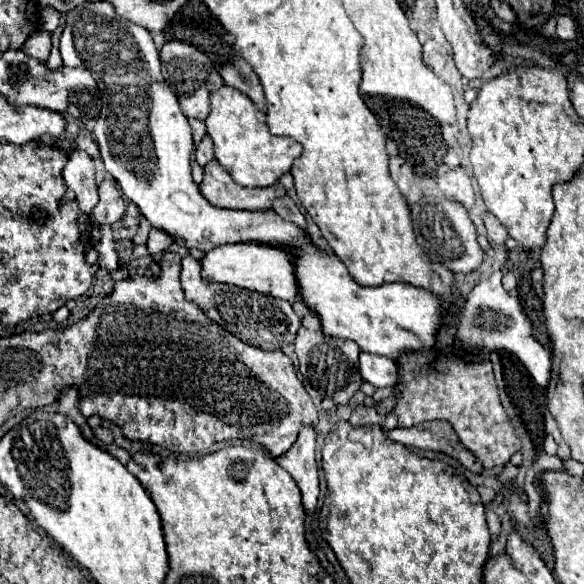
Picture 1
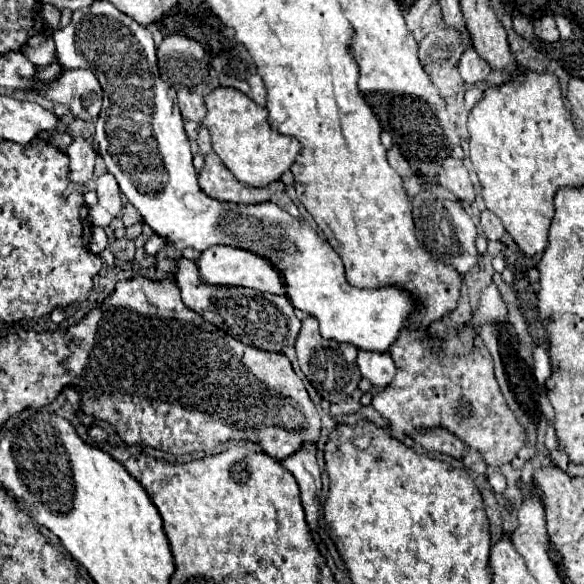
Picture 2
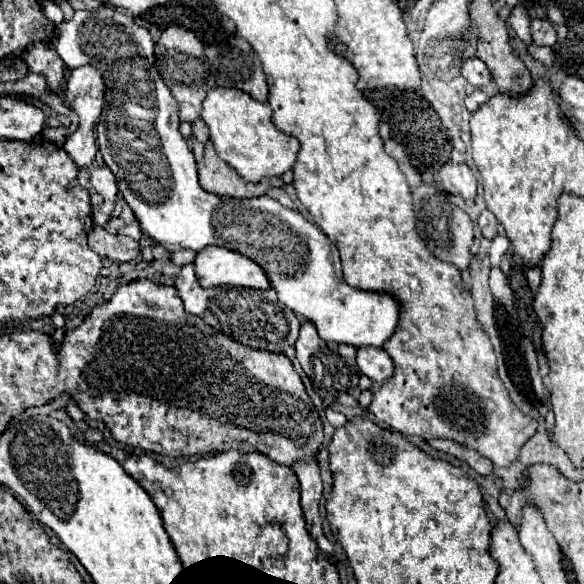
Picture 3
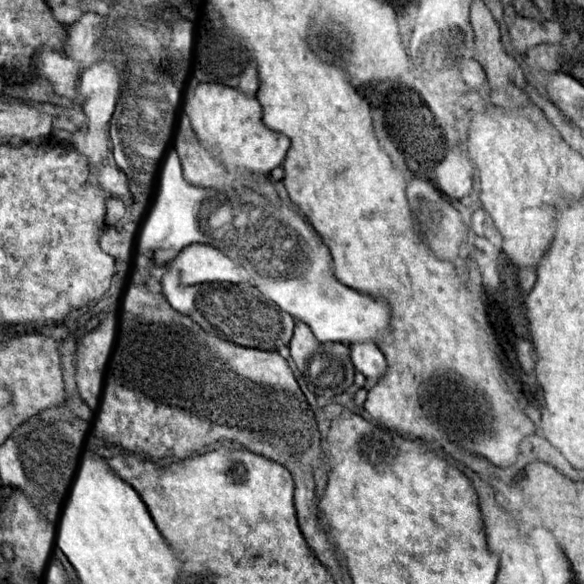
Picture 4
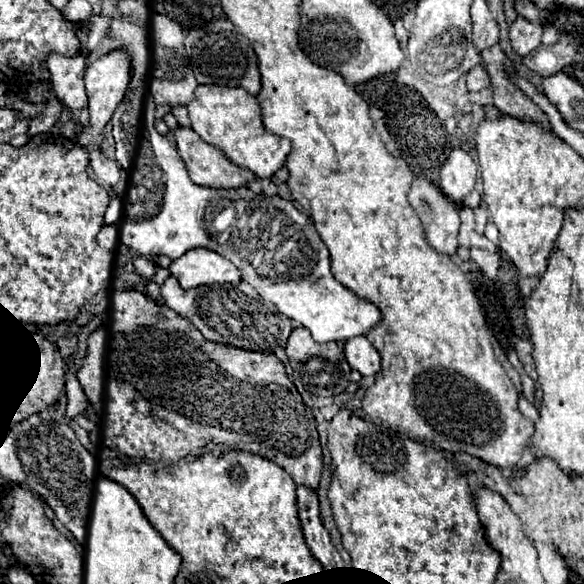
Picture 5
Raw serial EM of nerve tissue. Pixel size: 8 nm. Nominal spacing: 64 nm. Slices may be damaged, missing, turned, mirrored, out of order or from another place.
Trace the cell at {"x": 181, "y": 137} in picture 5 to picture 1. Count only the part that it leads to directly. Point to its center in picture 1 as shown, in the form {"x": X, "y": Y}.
{"x": 217, "y": 186}

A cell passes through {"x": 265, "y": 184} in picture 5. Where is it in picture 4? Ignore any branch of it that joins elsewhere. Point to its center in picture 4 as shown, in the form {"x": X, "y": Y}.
{"x": 266, "y": 188}

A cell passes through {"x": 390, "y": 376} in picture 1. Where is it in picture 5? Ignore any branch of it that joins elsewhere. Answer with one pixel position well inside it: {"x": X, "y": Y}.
{"x": 361, "y": 354}

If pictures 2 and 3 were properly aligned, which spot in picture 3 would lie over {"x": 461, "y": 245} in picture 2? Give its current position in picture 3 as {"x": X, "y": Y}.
{"x": 461, "y": 245}

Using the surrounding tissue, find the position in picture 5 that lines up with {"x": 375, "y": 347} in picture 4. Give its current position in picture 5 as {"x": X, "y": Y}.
{"x": 371, "y": 347}

